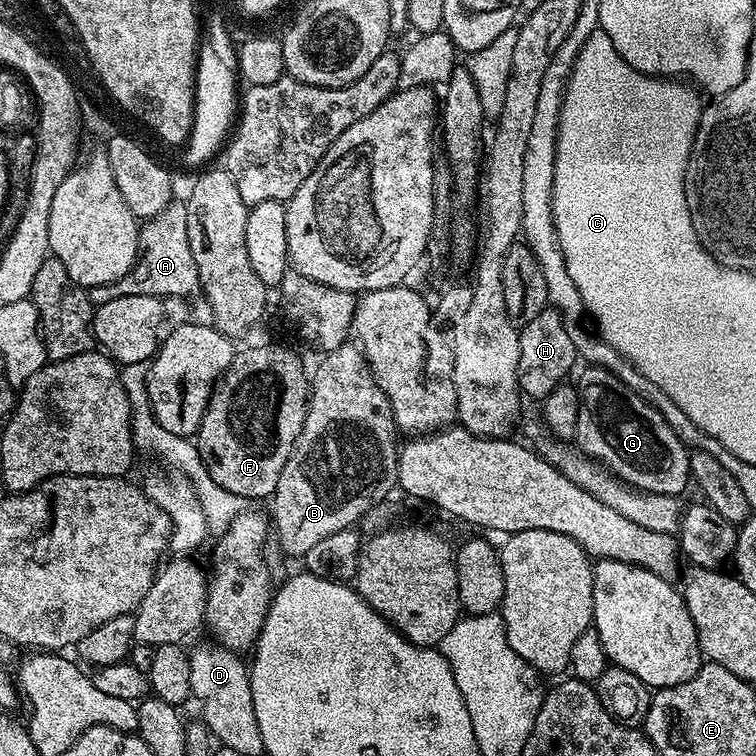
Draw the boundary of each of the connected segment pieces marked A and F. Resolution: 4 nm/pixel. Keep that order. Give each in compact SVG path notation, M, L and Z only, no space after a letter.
M187 203L167 204L158 214L140 224L140 251L132 269L122 278L109 284L87 289L88 300L94 306L114 302L114 298L127 296L183 296L192 298L200 292L198 266L190 254L190 234L186 234Z
M264 344L261 348L248 348L245 352L243 352L243 350L237 351L236 357L232 359L231 366L225 370L224 377L220 380L220 383L216 385L215 390L212 391L212 397L208 403L208 409L206 410L206 414L200 423L200 428L194 437L194 443L198 450L198 454L201 455L201 460L205 463L206 470L209 471L210 478L212 478L218 486L222 486L222 489L230 491L231 494L240 495L248 502L264 499L264 501L267 501L269 498L275 496L276 487L278 486L278 478L282 474L282 466L286 466L286 462L290 458L290 454L298 442L298 434L302 434L302 426L306 422L309 391L309 373L307 371L304 373L303 362L300 361L290 349L279 348L276 344Z

